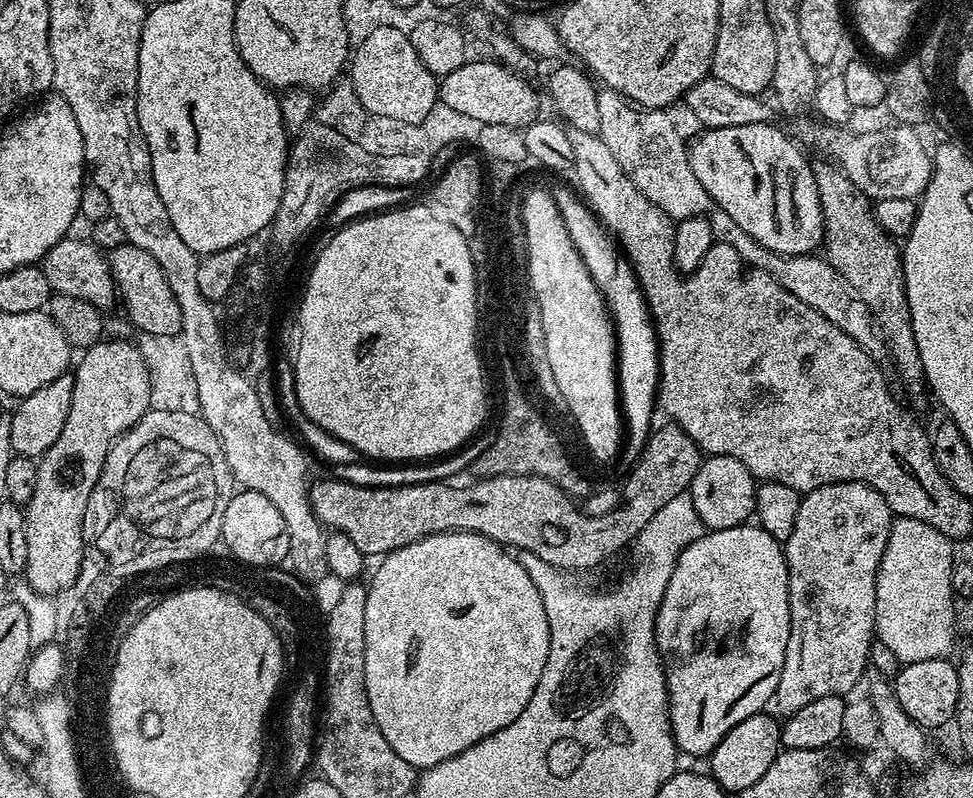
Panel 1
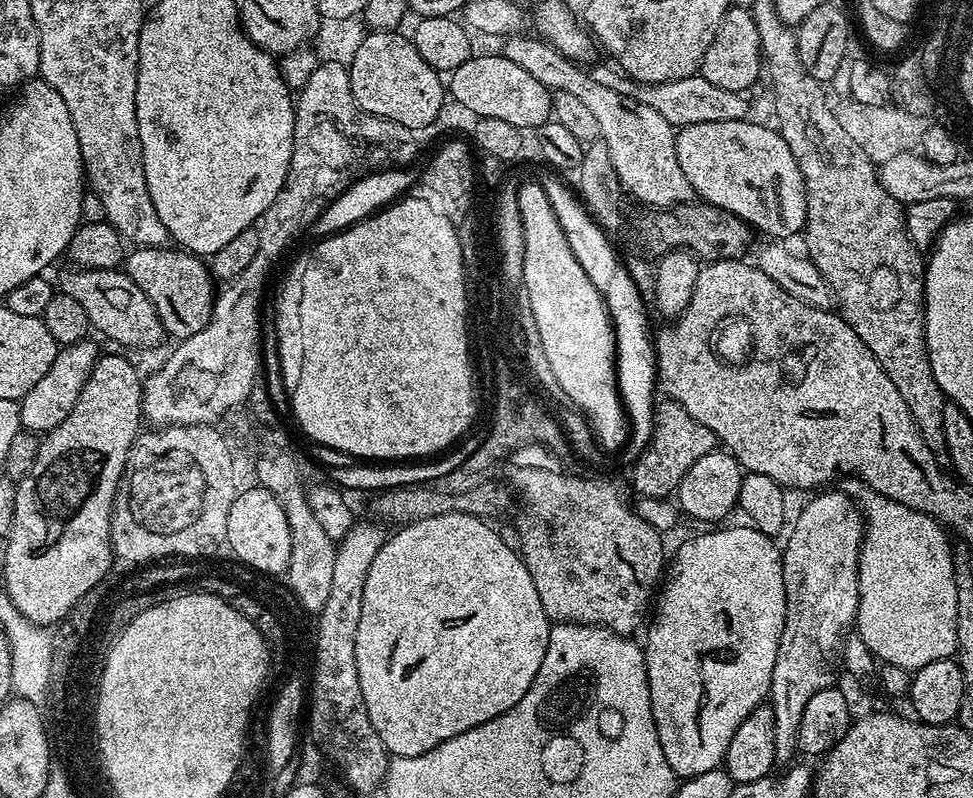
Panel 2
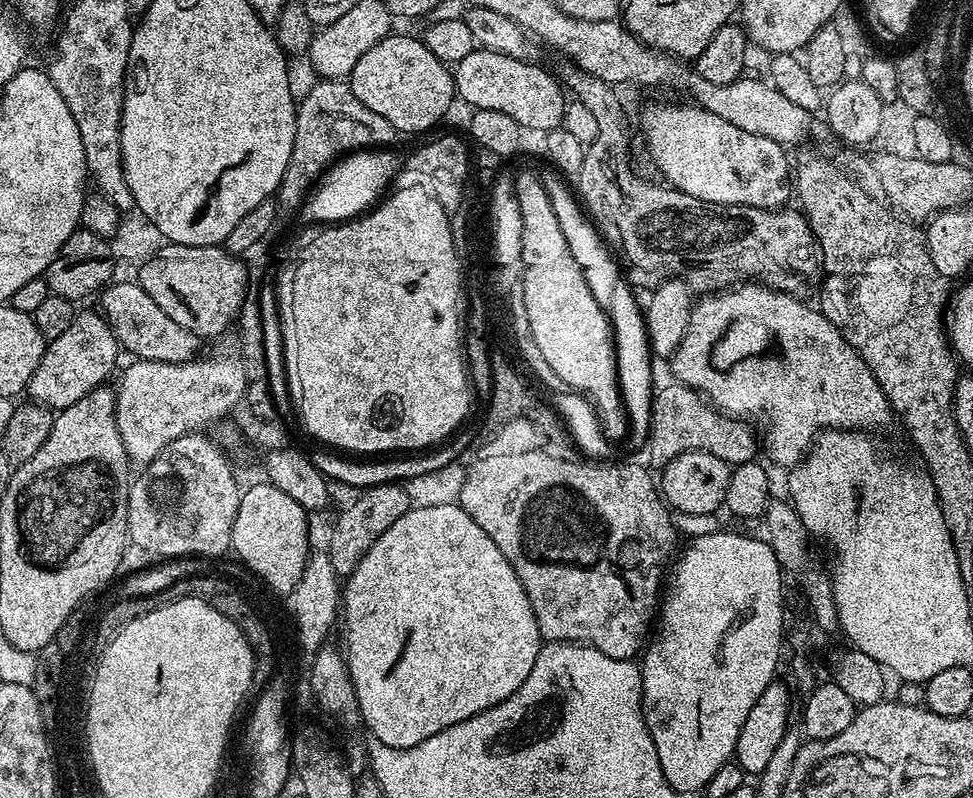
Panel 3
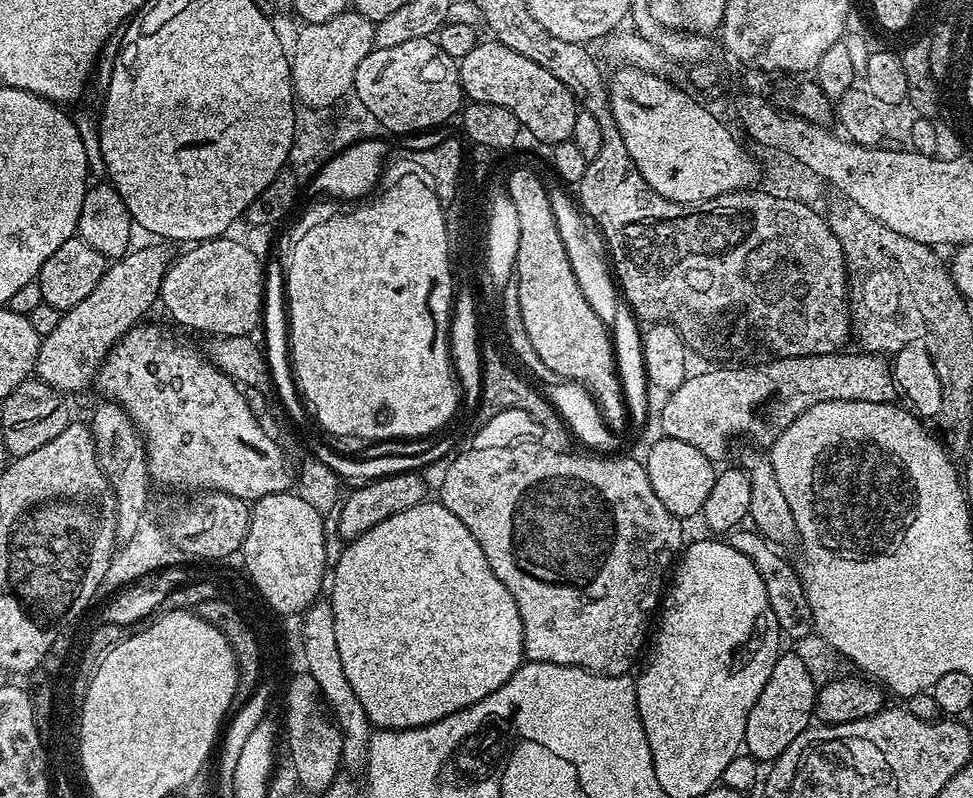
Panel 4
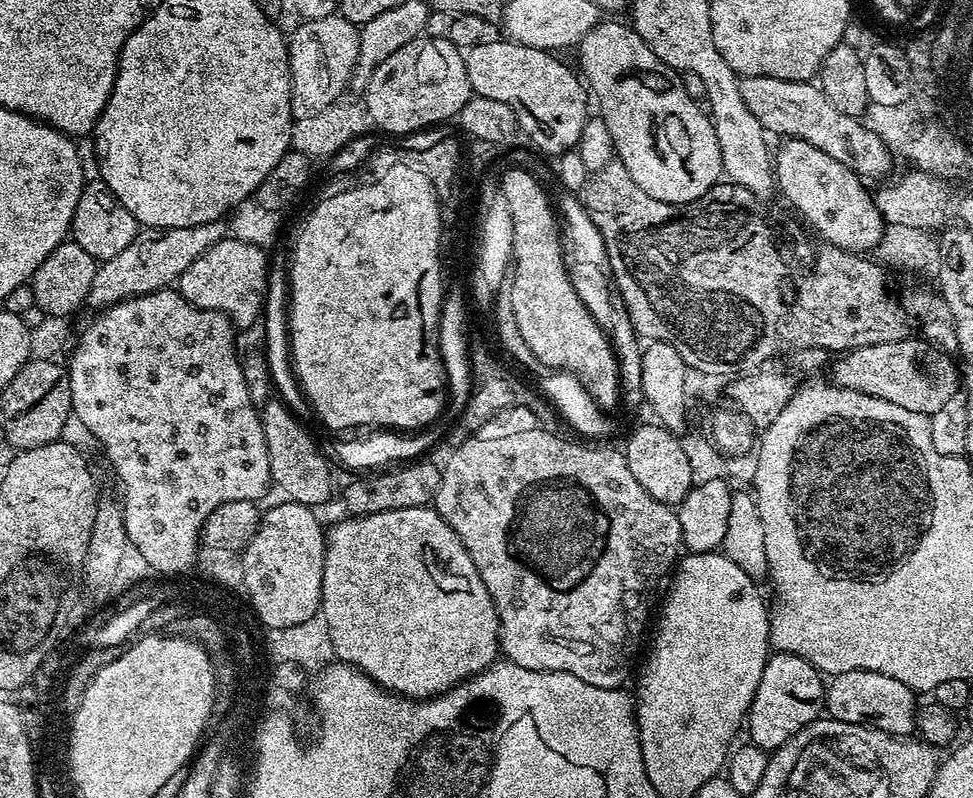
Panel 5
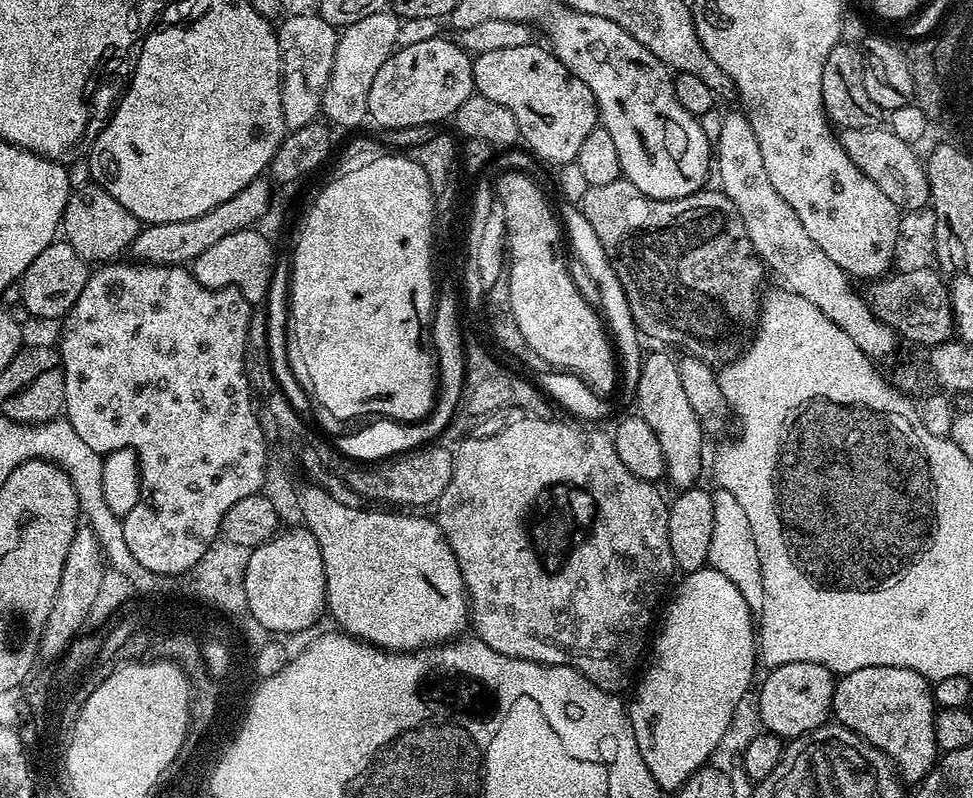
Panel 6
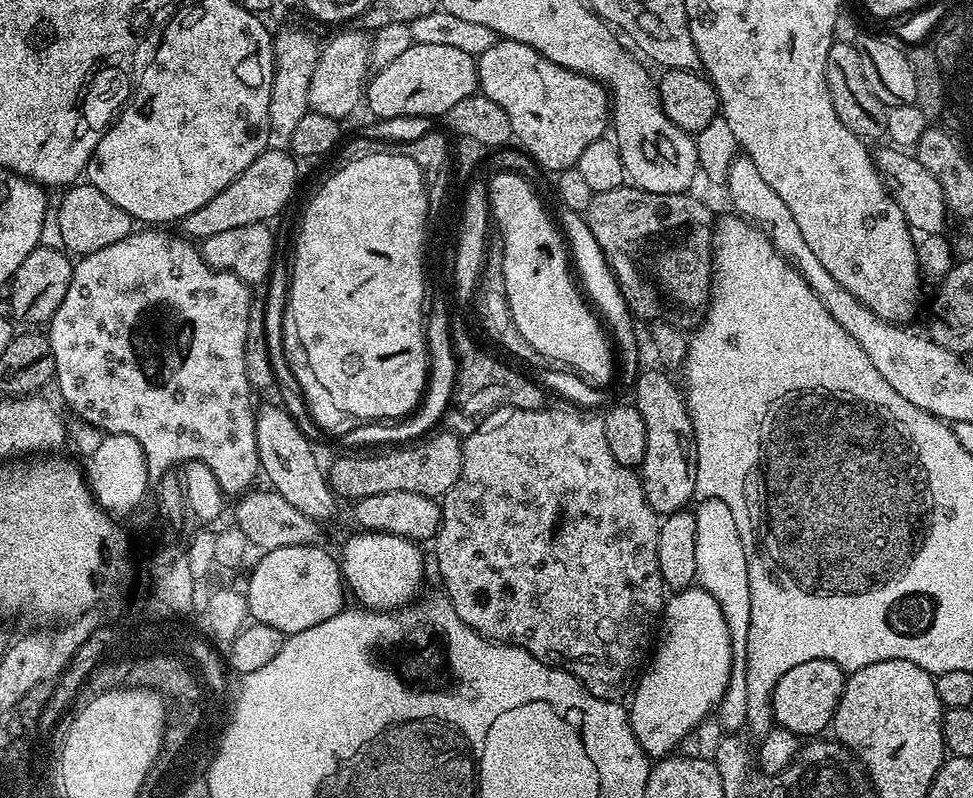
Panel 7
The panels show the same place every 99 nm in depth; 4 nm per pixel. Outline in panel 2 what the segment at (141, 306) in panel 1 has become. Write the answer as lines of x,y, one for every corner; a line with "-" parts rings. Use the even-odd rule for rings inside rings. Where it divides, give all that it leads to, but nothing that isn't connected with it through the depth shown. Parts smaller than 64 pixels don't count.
136,246
127,253
122,268
154,304
158,318
164,324
165,333
169,337
172,335
176,336
177,341
185,340
188,336
198,334
198,330
202,330
210,322
214,301
214,277
209,265
201,257
172,246

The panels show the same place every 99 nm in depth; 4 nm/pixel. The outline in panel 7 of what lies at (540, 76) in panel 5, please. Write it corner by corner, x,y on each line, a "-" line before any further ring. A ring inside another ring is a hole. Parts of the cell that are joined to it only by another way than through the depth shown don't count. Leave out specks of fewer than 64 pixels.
497,39
486,54
476,60
478,88
510,118
513,137
519,147
552,174
576,167
582,150
601,139
610,128
610,93
598,80
572,72
550,62
530,46

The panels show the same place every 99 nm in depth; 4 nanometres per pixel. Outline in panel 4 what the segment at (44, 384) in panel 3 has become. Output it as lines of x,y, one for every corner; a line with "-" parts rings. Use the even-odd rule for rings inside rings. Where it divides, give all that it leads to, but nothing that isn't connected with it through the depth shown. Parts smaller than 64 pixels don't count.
148,242
145,248
133,247
119,260
109,263
98,286
78,302
78,306
63,313
58,327
42,337
34,369
35,379
57,388
61,394
80,392
91,385
96,371
129,329
136,327
160,298
162,278
174,259
169,245

